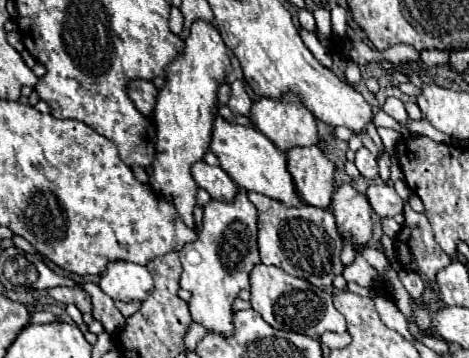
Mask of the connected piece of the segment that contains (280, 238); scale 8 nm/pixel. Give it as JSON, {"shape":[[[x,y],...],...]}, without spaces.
{"shape":[[[248,192],[248,198],[258,210],[258,248],[262,264],[278,266],[290,276],[308,280],[318,288],[330,286],[334,276],[342,274],[344,266],[340,262],[340,252],[344,240],[336,230],[334,214],[330,210],[314,206],[286,208],[258,192]]]}

